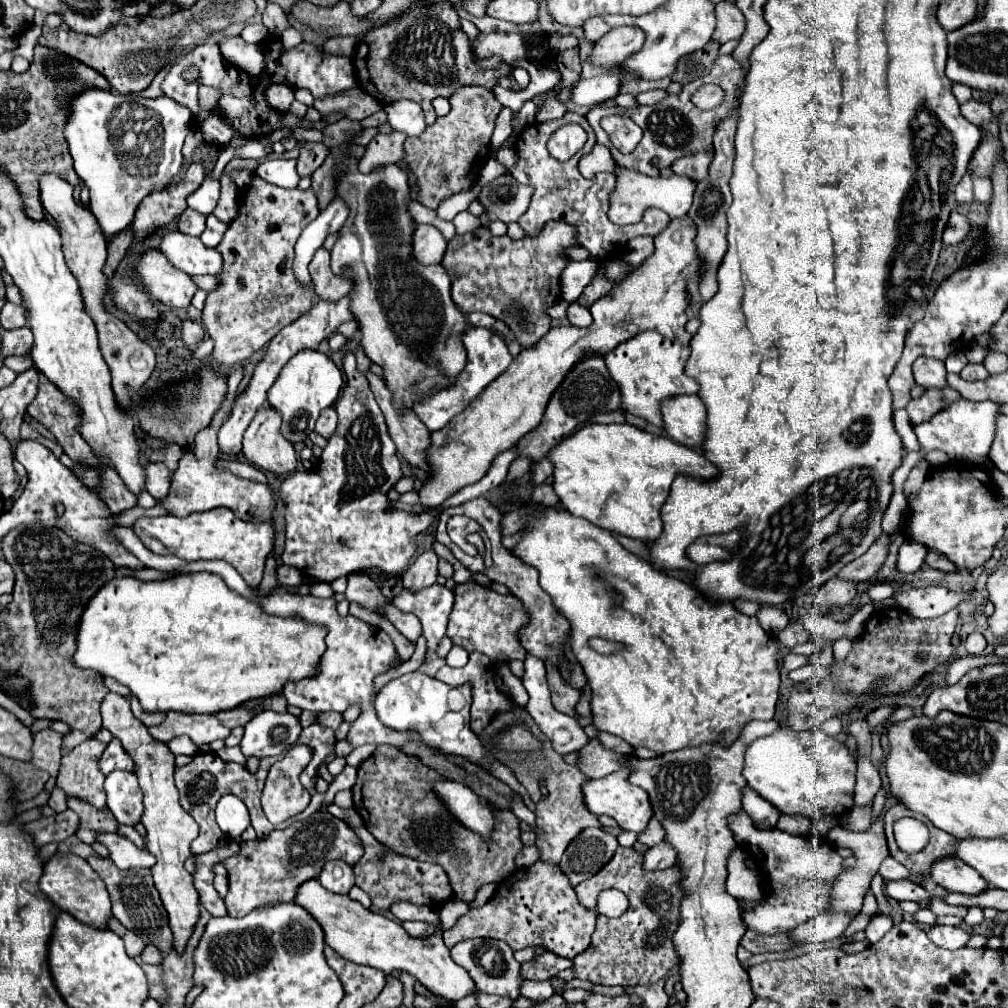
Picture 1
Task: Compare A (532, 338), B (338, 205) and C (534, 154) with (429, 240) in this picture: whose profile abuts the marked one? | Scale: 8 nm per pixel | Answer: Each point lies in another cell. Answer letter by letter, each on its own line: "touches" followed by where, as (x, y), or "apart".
A: touches (443, 253)
B: apart
C: apart

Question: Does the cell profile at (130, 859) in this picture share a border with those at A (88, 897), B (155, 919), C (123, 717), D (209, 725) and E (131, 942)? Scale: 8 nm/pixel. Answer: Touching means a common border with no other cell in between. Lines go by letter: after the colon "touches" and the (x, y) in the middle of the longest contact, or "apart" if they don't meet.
A: apart
B: touches (125, 869)
C: touches (152, 855)
D: apart
E: apart

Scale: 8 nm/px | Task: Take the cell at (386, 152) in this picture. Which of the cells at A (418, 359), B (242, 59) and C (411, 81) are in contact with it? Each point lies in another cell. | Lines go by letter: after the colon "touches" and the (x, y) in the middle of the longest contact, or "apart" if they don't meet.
A: touches (373, 169)
B: apart
C: apart

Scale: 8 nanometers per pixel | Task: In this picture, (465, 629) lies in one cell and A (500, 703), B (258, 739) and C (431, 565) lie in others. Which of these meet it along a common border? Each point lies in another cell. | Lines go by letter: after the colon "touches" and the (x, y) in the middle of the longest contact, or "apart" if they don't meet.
A: touches (485, 656)
B: apart
C: apart

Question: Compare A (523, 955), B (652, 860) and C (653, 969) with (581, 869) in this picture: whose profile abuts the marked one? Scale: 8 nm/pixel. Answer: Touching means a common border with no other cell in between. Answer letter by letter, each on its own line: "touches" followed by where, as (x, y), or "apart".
A: apart
B: apart
C: touches (598, 870)

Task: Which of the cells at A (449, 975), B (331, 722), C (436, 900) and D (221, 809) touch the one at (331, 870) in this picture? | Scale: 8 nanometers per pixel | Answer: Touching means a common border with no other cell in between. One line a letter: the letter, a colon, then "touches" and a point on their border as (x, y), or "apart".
A: touches (330, 890)
B: apart
C: touches (354, 875)
D: apart

